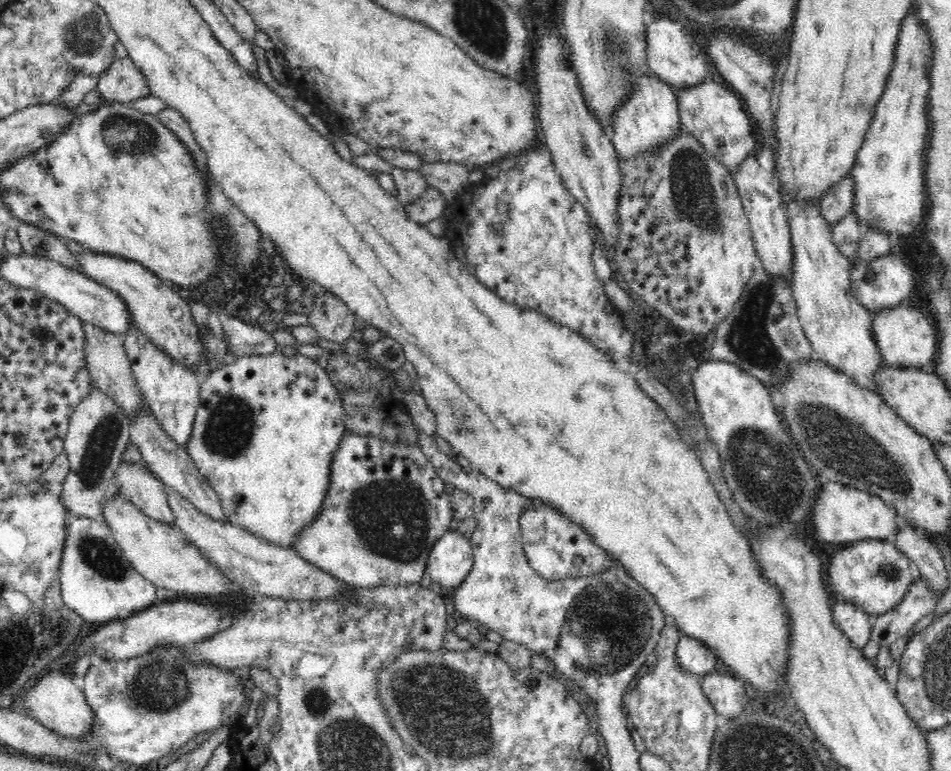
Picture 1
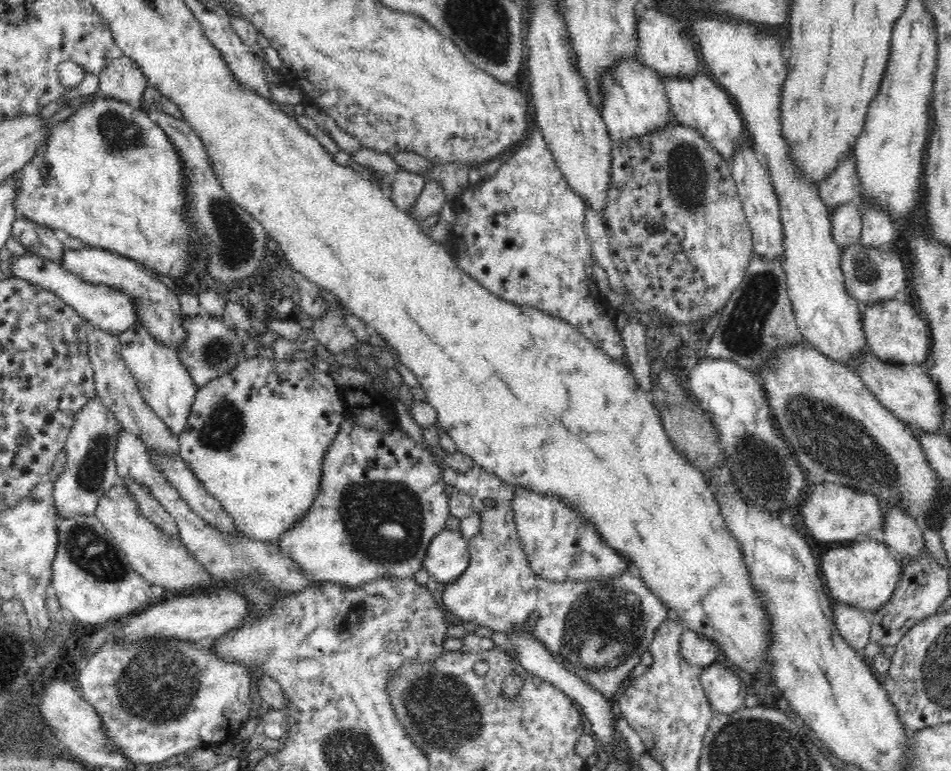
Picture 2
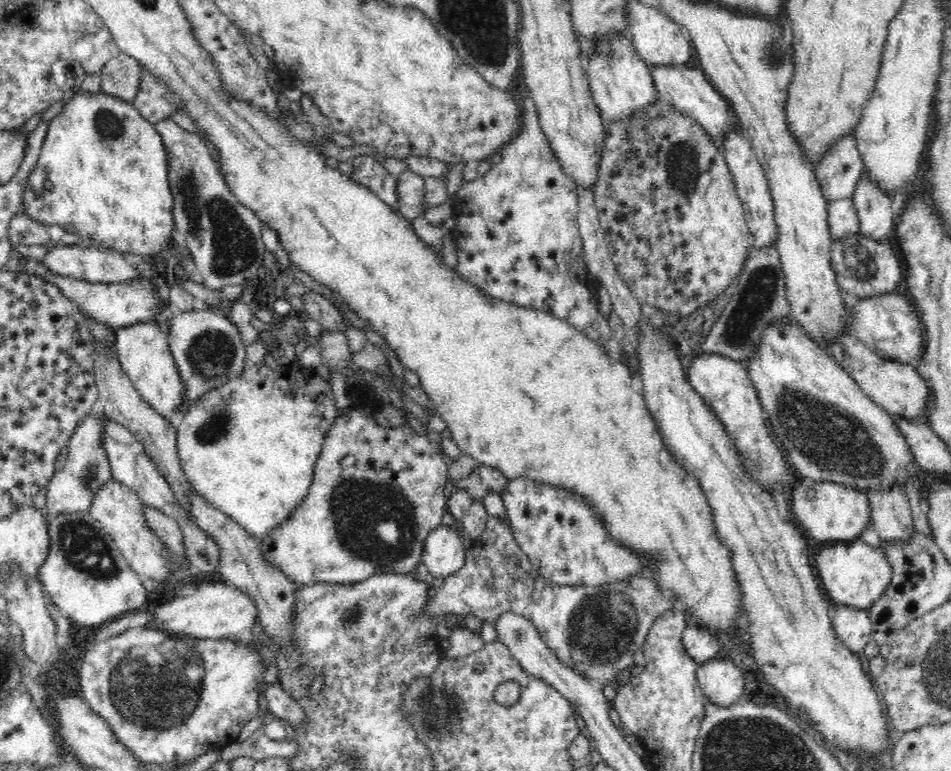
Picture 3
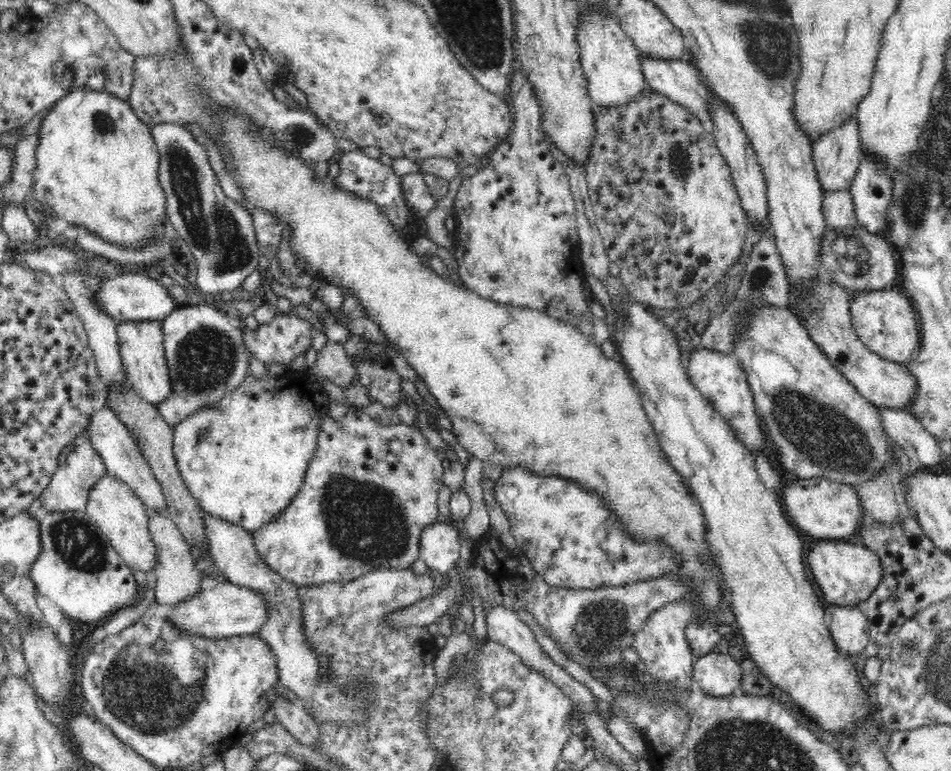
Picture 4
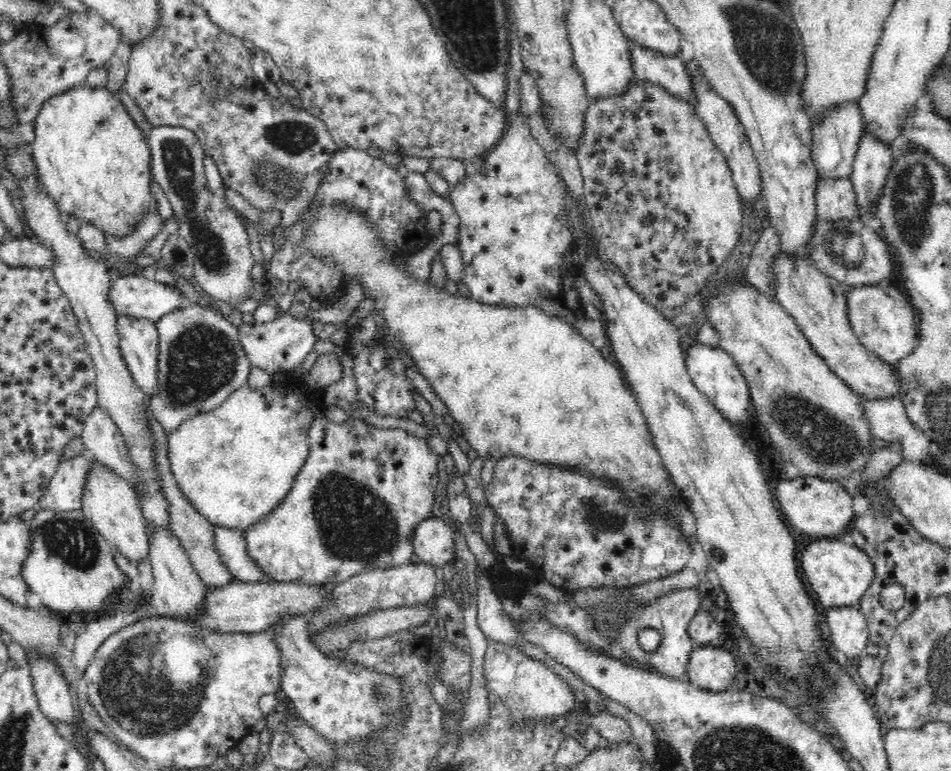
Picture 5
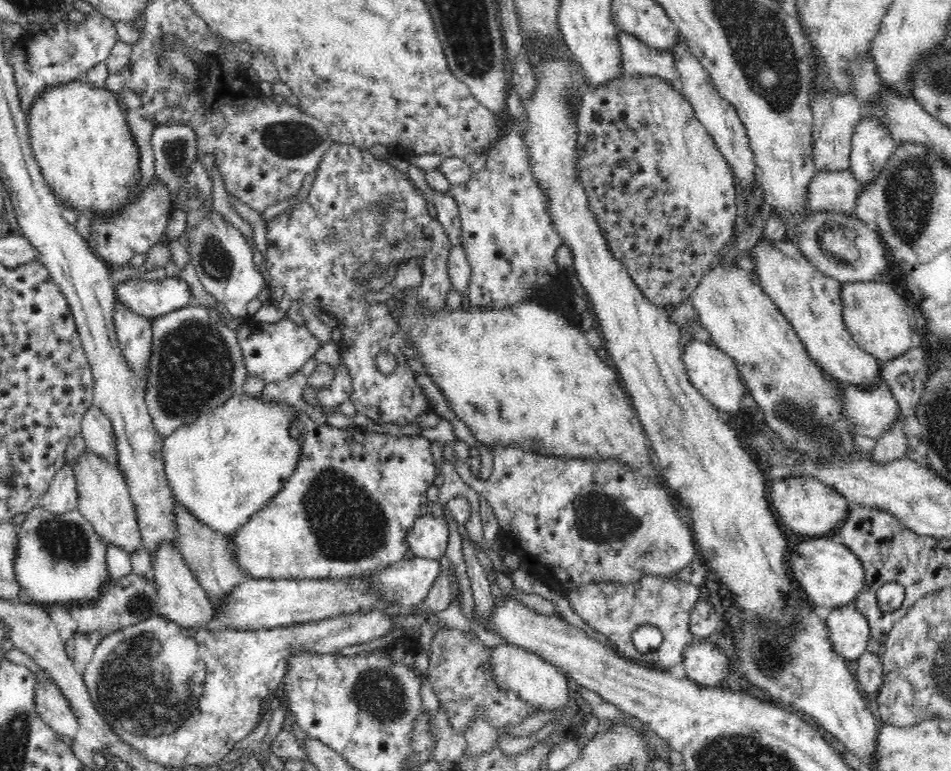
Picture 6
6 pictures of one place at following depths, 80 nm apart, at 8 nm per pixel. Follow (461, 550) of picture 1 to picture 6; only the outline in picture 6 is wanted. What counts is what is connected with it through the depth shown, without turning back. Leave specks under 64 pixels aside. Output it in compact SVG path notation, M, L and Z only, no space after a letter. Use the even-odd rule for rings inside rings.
M428 512L419 516L407 534L409 549L415 556L439 560L445 555L450 530L445 519Z

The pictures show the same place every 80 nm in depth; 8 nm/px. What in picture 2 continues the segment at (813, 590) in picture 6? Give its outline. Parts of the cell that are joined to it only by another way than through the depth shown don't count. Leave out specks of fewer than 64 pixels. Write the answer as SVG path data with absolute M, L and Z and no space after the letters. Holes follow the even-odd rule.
M864 538L866 542L850 542L840 548L832 548L821 557L820 570L826 578L830 597L839 604L862 609L871 614L880 610L890 596L902 574L900 558L892 556L883 541Z

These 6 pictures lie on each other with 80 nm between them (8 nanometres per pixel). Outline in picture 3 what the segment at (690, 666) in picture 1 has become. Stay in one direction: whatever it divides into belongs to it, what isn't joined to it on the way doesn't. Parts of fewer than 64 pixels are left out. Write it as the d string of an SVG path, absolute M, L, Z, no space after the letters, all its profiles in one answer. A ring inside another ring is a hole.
M688 626L683 633L682 643L686 647L686 653L699 664L704 664L717 658L720 652L720 644L718 643L716 634L701 628L700 626Z

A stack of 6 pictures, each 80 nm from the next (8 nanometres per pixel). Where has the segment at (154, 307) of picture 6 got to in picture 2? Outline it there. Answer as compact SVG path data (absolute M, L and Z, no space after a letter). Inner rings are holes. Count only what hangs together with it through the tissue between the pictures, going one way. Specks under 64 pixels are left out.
M26 254L16 258L12 257L10 258L10 264L10 274L14 277L54 292L54 295L62 298L68 306L72 307L74 311L98 329L119 335L139 322L136 301L118 287L112 288L105 284L86 282L75 274L70 274L60 265L60 262L54 262L36 255Z

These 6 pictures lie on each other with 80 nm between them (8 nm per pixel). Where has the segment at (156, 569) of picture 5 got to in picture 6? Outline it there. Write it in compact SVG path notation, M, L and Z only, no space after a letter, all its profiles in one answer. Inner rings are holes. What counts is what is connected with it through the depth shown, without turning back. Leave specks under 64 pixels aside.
M164 542L151 555L154 568L154 584L157 592L157 609L160 616L172 620L182 628L206 629L215 618L215 608L207 592L202 588L194 573L186 566L179 547L174 542Z

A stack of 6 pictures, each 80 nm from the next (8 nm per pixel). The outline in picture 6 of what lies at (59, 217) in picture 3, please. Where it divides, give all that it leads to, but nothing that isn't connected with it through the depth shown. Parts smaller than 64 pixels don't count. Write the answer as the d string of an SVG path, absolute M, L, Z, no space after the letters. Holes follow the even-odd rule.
M85 78L58 83L46 89L31 104L29 140L42 175L59 200L59 204L88 209L92 215L119 213L129 205L131 196L140 192L139 183L133 184L136 172L140 173L140 155L128 120L122 117L115 94L106 86L98 87Z

